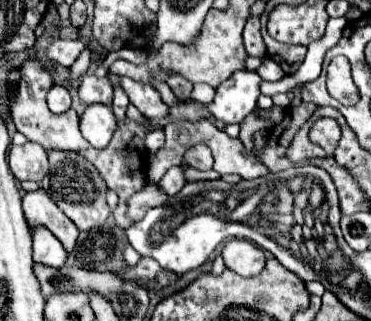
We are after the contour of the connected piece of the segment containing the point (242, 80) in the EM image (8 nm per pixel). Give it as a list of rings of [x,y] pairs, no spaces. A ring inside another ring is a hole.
[[[237,71],[217,87],[217,95],[207,109],[217,121],[241,123],[255,109],[255,99],[261,95],[259,85],[261,77],[257,71]]]

